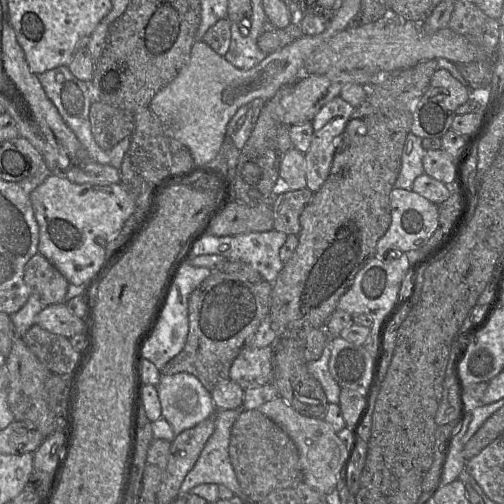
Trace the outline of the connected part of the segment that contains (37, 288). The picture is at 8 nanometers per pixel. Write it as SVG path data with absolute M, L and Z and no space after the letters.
M40 253L35 254L25 266L24 281L32 295L46 305L65 303L68 280Z

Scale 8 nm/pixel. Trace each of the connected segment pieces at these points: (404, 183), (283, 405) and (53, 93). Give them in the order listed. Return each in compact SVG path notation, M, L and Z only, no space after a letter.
M410 132L403 147L401 166L394 188L412 190L414 180L424 174L423 157L426 150L422 147L422 138Z
M280 396L262 404L258 410L280 426L295 443L299 452L303 482L324 494L335 489L339 473L350 460L352 451L338 437L331 425L324 419L300 414Z
M59 66L37 75L48 98L58 109L67 126L75 133L78 140L88 151L89 156L103 165L110 165L120 169L123 158L130 147L131 137L121 140L110 150L103 150L95 141L90 125L89 113L91 107L89 83L86 83L72 74L68 66Z

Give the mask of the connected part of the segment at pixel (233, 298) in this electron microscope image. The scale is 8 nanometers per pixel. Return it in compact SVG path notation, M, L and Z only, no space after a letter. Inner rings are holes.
M213 270L211 275L190 295L188 301L189 332L185 346L179 354L163 367L160 376L187 372L196 376L209 392L219 382L230 378L229 372L233 361L244 348L251 346L252 339L260 323L269 317L272 287L272 284L265 279L252 283L225 274L221 270Z

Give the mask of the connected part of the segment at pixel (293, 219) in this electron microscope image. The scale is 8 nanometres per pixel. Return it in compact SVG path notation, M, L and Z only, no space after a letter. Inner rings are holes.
M308 188L287 190L275 197L272 206L274 230L287 235L298 235L301 229L299 217L313 197Z

